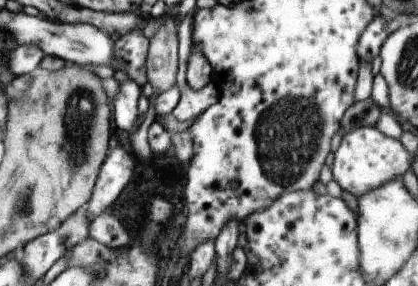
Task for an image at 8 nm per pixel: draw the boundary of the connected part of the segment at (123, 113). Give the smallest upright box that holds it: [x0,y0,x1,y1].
[110,81,139,135]

